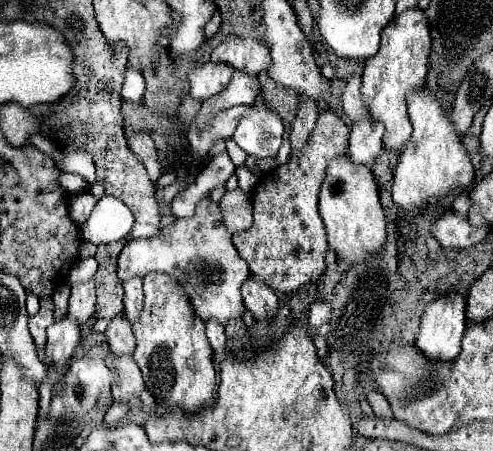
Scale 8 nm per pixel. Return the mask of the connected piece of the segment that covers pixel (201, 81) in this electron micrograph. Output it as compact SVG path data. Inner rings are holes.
M207 62L203 66L193 68L189 74L191 96L195 100L207 100L207 98L219 94L221 90L225 90L229 86L233 72L235 70L231 66L213 64L213 62Z

